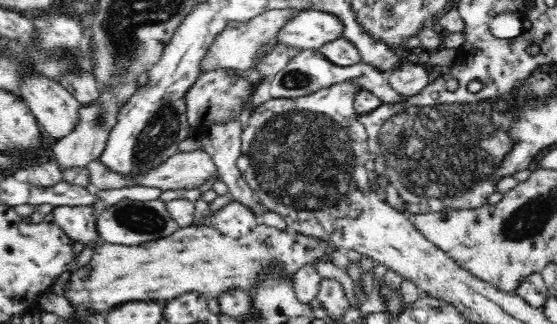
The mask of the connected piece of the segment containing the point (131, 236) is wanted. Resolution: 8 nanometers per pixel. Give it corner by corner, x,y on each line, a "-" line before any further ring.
160,198
146,202
123,199
115,205
110,205
96,222
103,244
121,244
123,246
141,246
145,242
153,242
169,236
180,228
177,222
171,218
166,202

